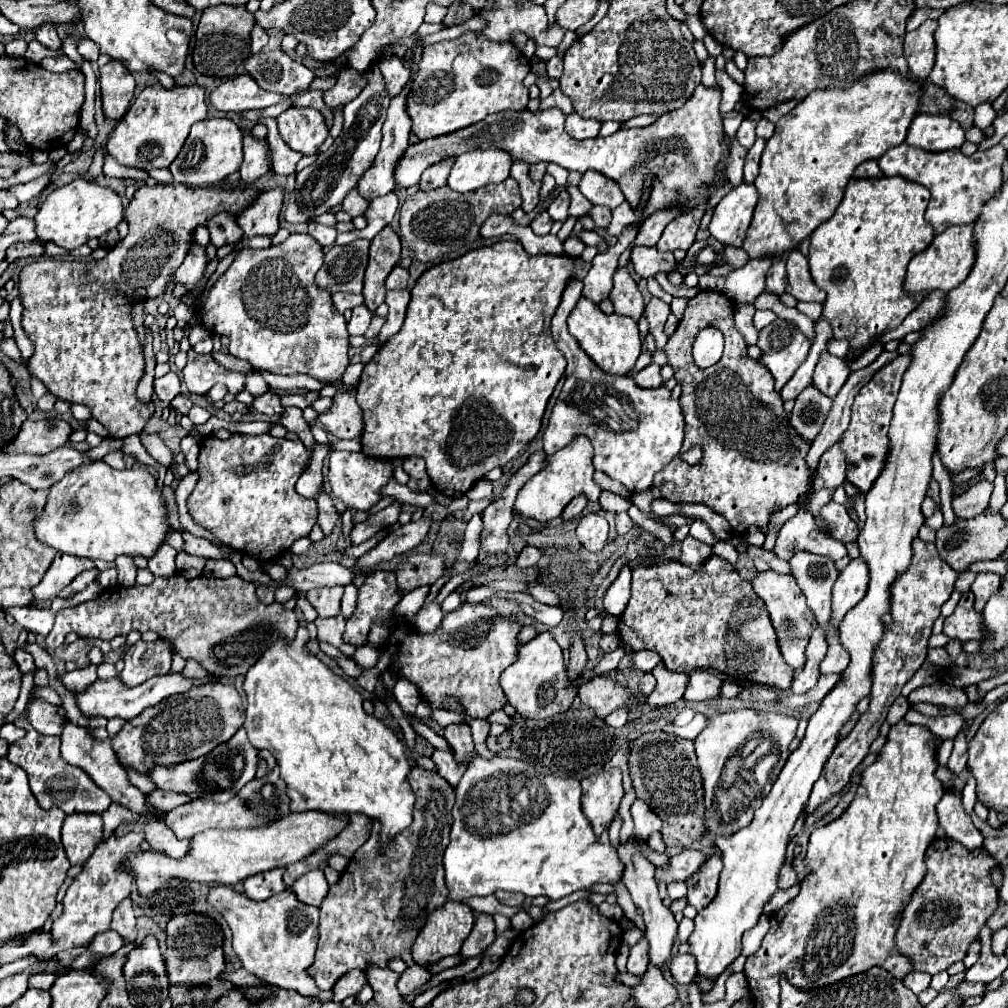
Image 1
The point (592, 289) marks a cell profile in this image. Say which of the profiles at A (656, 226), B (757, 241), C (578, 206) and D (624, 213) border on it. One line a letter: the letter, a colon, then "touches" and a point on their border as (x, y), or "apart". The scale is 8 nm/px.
A: touches (635, 237)
B: apart
C: apart
D: touches (628, 228)

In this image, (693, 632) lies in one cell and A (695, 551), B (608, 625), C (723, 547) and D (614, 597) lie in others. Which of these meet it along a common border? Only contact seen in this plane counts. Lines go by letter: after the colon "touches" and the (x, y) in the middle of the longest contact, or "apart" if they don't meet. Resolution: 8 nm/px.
A: touches (691, 567)
B: touches (617, 624)
C: touches (724, 559)
D: touches (630, 591)

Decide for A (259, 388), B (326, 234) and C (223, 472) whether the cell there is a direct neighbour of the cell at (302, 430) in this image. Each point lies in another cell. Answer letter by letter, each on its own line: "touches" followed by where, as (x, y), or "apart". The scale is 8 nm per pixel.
A: apart
B: apart
C: touches (306, 451)

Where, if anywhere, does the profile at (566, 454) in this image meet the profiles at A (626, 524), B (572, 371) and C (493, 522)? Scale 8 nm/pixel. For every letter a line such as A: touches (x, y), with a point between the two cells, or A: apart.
A: apart
B: touches (574, 441)
C: touches (528, 481)

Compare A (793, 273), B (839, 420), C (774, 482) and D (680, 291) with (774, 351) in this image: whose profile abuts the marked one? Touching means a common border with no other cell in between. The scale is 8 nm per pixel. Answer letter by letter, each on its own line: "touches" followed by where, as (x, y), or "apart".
A: apart
B: apart
C: touches (771, 374)
D: apart

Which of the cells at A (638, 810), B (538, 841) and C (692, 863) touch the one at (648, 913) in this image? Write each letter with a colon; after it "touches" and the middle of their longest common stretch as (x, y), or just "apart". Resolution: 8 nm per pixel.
A: touches (640, 836)
B: touches (623, 862)
C: touches (655, 875)

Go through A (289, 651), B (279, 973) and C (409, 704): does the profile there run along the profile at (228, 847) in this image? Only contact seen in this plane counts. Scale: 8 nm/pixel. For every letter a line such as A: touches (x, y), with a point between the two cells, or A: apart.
A: touches (319, 812)
B: touches (222, 885)
C: apart

